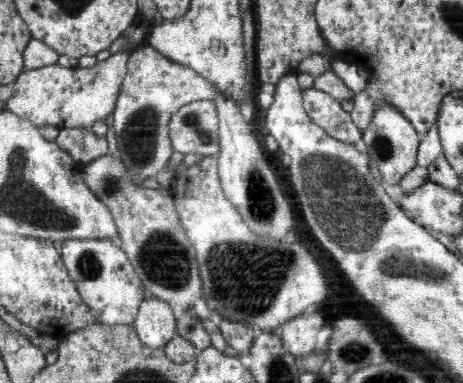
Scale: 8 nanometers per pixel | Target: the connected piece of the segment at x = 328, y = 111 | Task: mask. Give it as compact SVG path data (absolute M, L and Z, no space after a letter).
M313 87L302 90L302 104L312 121L325 129L329 136L361 145L362 132L335 98Z

